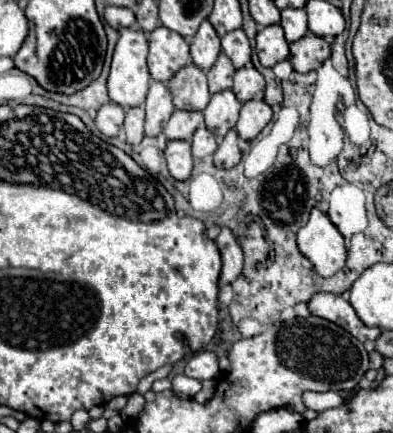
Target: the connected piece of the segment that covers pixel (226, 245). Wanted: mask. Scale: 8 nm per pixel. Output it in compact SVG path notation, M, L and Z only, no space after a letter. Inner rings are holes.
M221 228L221 234L217 236L217 248L221 252L223 268L221 268L221 284L233 282L243 268L243 250L235 238L235 234L229 228Z

